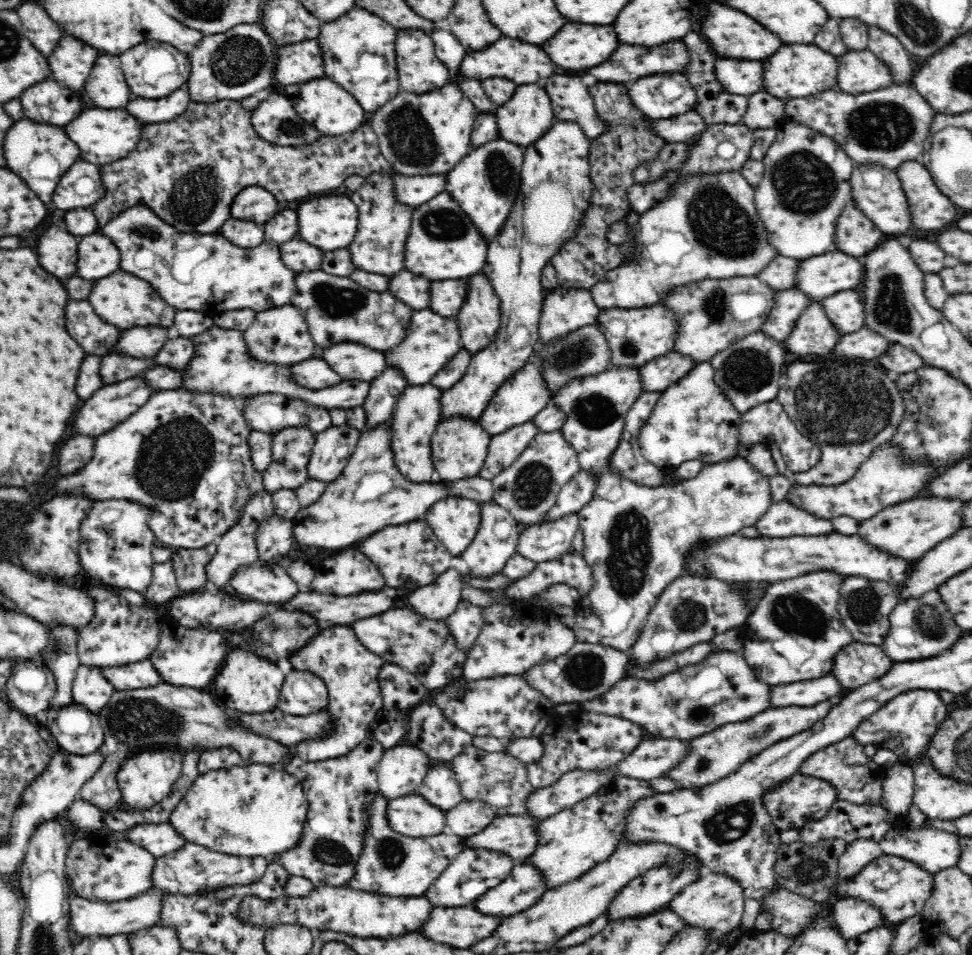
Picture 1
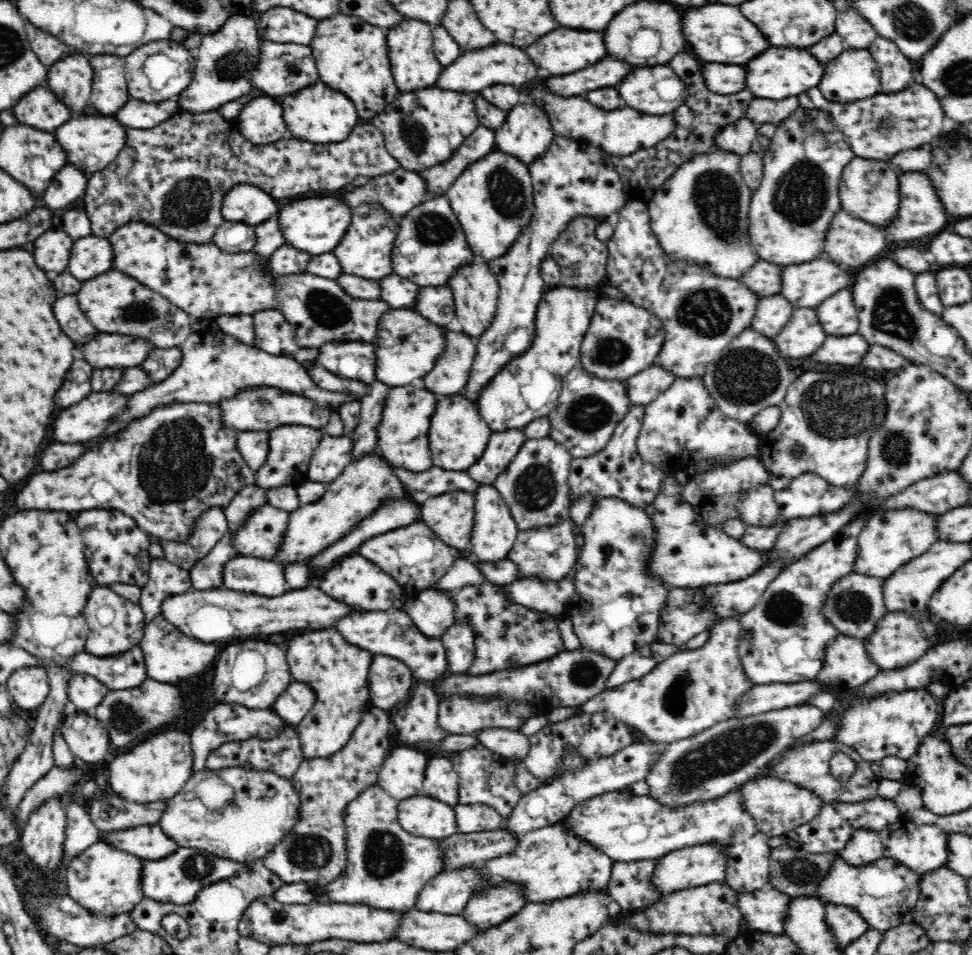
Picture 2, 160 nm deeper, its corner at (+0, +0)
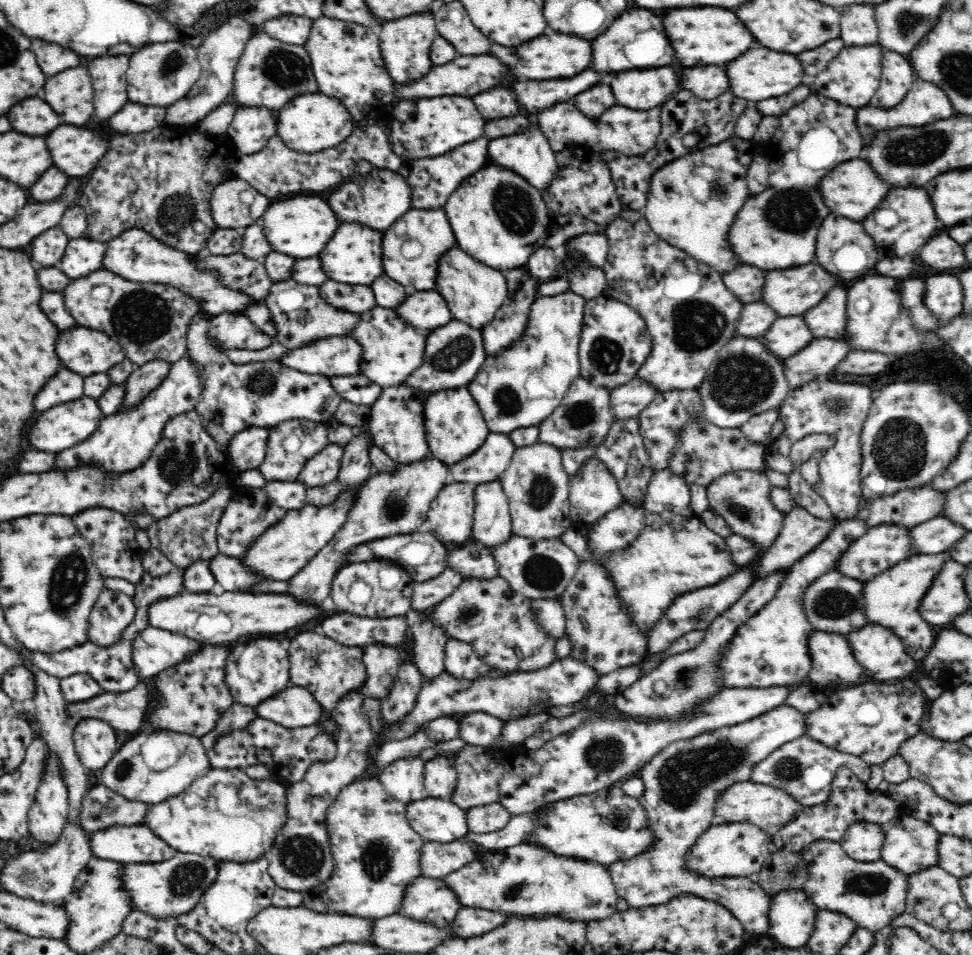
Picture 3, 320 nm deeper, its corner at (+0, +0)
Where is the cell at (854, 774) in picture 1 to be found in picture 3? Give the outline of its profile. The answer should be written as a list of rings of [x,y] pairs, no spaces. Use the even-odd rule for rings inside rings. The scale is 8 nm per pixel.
[[[801,736],[776,748],[762,762],[754,764],[752,772],[750,772],[750,781],[782,789],[784,793],[788,793],[802,806],[811,807],[828,800],[831,784],[840,767],[848,767],[858,779],[864,782],[870,778],[870,765],[859,756],[840,752],[838,749],[820,743],[820,741]]]

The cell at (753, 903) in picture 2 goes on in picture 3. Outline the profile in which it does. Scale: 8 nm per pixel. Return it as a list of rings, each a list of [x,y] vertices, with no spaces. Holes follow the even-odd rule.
[[[780,706],[772,712],[764,712],[754,720],[717,728],[686,740],[677,740],[660,751],[652,760],[649,760],[648,764],[645,764],[638,772],[644,785],[644,792],[638,800],[642,802],[642,807],[644,807],[654,842],[646,848],[645,852],[627,858],[627,860],[617,861],[608,867],[619,899],[626,900],[630,908],[638,909],[668,904],[678,896],[690,895],[704,898],[726,907],[746,931],[764,934],[769,928],[768,910],[770,910],[772,896],[768,895],[754,878],[726,876],[709,878],[696,875],[694,871],[690,871],[686,860],[690,856],[692,845],[696,844],[698,838],[711,827],[714,818],[714,800],[722,794],[722,791],[733,784],[750,781],[750,772],[752,772],[754,764],[762,762],[776,748],[801,737],[802,734],[804,734],[802,714],[796,708]]]

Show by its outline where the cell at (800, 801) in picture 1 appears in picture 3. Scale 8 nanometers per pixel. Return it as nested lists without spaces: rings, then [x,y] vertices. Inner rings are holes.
[[[744,781],[728,786],[714,800],[712,825],[728,822],[746,822],[759,826],[762,830],[773,836],[780,826],[790,822],[792,816],[798,814],[803,807],[798,801],[792,799],[788,793],[784,793],[782,789],[774,788],[772,785]]]

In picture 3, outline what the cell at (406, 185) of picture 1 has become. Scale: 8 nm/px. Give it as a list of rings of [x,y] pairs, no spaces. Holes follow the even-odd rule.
[[[374,166],[368,175],[356,173],[352,180],[346,180],[344,183],[340,183],[330,192],[326,192],[326,194],[328,194],[328,200],[326,202],[328,202],[330,209],[336,213],[338,222],[360,223],[374,231],[384,232],[387,228],[390,228],[391,224],[395,223],[395,220],[398,220],[410,210],[410,185],[406,183],[404,177],[399,176],[396,171],[379,169]]]

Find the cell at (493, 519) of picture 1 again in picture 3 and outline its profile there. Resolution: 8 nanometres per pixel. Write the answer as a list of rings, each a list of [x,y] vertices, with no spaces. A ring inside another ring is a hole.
[[[499,480],[476,485],[473,519],[472,539],[476,542],[496,546],[513,535],[509,498]]]

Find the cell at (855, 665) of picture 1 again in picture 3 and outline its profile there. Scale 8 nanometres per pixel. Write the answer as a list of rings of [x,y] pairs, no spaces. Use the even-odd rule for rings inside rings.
[[[813,629],[808,634],[808,653],[814,662],[810,670],[811,684],[853,686],[858,685],[861,679],[862,682],[869,680],[857,664],[844,635]]]

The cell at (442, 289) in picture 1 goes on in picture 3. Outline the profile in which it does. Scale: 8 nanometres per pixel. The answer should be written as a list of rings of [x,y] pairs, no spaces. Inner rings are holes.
[[[436,290],[414,294],[409,291],[406,300],[394,311],[406,325],[412,325],[423,333],[440,328],[453,319],[447,302]]]

